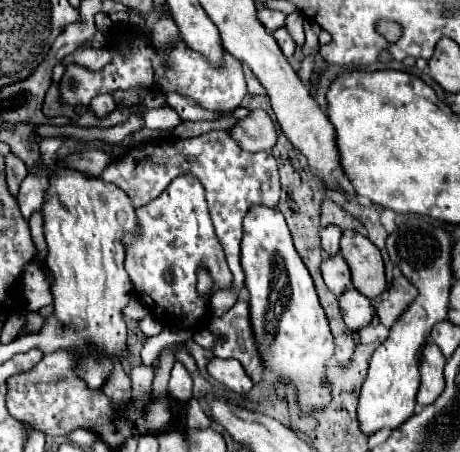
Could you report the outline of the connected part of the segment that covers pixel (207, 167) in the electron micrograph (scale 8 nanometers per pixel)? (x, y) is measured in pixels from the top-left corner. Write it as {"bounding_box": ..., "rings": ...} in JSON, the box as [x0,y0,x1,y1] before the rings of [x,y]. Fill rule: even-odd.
{"bounding_box":[100,131,280,317],"rings":[[[208,131],[192,139],[146,141],[142,145],[130,147],[120,159],[112,161],[100,173],[100,179],[104,183],[120,187],[132,199],[134,207],[142,207],[148,205],[154,197],[158,197],[172,183],[172,179],[188,173],[198,177],[206,189],[210,217],[233,275],[231,289],[218,290],[212,297],[212,315],[220,317],[236,303],[240,289],[244,285],[244,273],[240,267],[240,239],[242,239],[244,215],[254,205],[276,207],[280,201],[278,165],[268,151],[258,151],[258,153],[242,151],[236,145],[236,141],[232,141],[228,131]]]}

